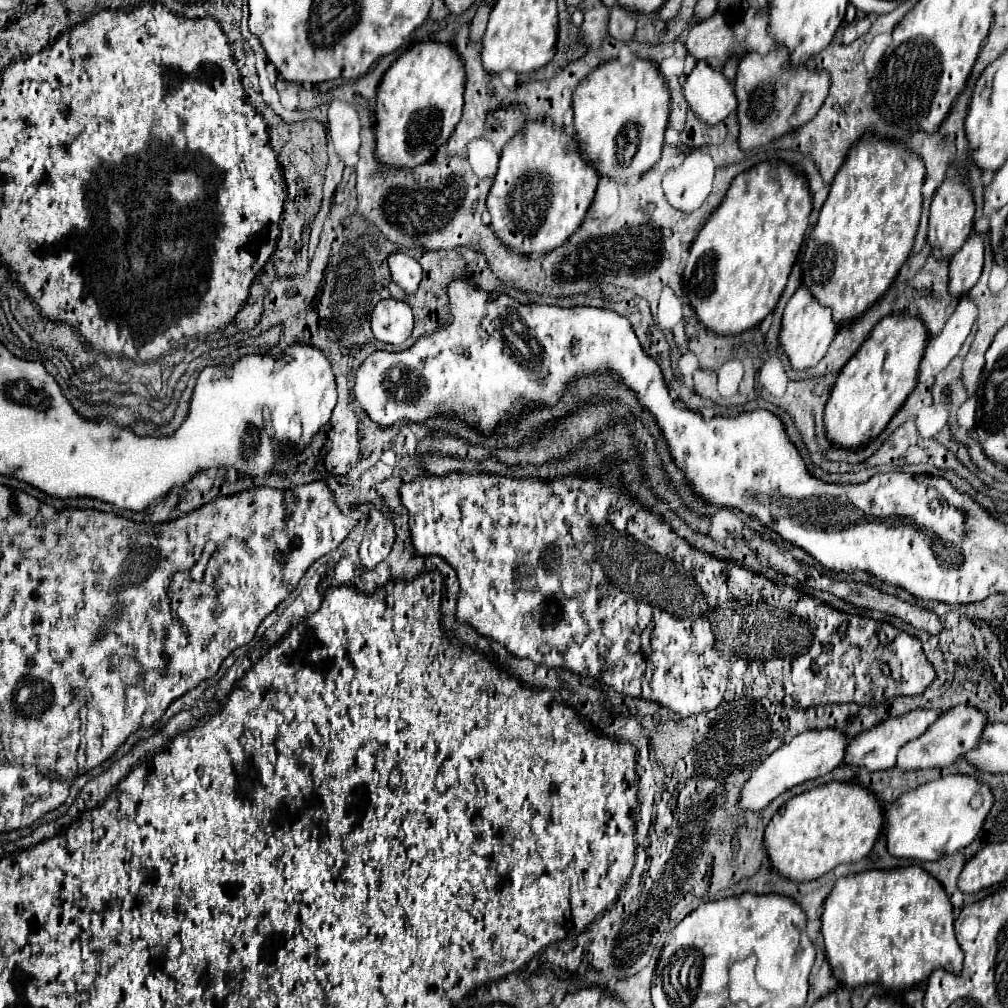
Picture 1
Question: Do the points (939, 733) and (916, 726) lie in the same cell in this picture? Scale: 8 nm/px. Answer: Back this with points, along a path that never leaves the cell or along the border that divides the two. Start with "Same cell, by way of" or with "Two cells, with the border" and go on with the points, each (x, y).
Two cells, with the border (907, 744), (916, 740), (916, 738), (921, 738), (922, 734), (925, 734), (926, 730), (929, 730), (930, 726), (933, 726), (944, 714)

